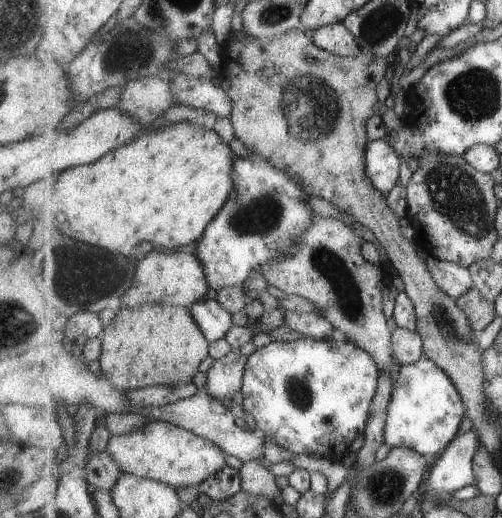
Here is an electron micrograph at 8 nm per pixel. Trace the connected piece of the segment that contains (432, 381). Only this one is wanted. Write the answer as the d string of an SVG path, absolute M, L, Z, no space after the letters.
M424 357L418 363L403 366L399 381L394 385L385 429L387 444L393 448L411 447L422 455L440 457L448 450L449 443L459 438L465 416L468 416L468 407L456 383L436 362Z

